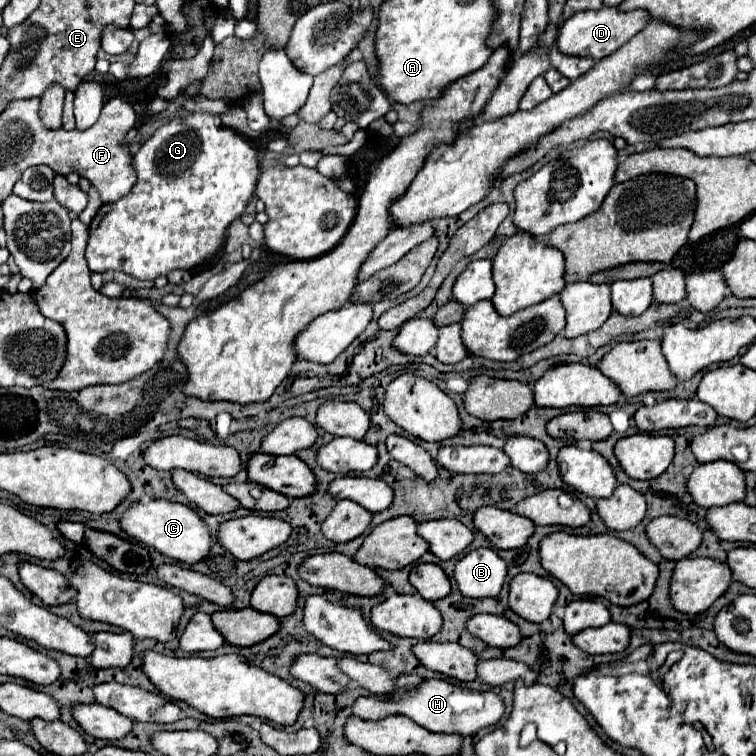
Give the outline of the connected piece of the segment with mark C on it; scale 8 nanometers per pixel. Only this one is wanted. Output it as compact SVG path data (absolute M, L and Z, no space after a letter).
M153 498L149 504L143 500L133 502L133 506L129 506L119 518L119 526L123 532L127 532L143 546L151 546L163 556L183 564L195 564L203 560L211 548L209 530L203 524L203 520L197 516L197 512L185 504L177 504L161 498Z

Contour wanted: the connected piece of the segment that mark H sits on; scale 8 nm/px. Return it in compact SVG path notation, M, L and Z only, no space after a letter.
M423 680L417 688L405 692L401 698L357 698L353 704L353 714L365 720L377 720L385 718L389 714L405 714L419 726L437 732L437 734L463 734L463 736L473 736L479 728L497 724L499 718L503 716L505 706L501 698L493 692L473 692L465 690L457 684L445 682L445 680Z

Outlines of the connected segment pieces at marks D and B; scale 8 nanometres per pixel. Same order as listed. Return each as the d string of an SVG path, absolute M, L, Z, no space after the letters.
M603 6L597 12L583 10L583 12L573 14L569 20L565 20L563 28L559 30L557 46L559 46L559 50L563 54L571 54L571 56L591 56L593 60L601 60L601 58L613 54L625 42L629 42L649 22L651 22L651 14L647 10L621 12L619 8L609 8L609 6Z
M491 548L467 552L453 570L459 592L469 598L497 598L507 576L507 562Z

